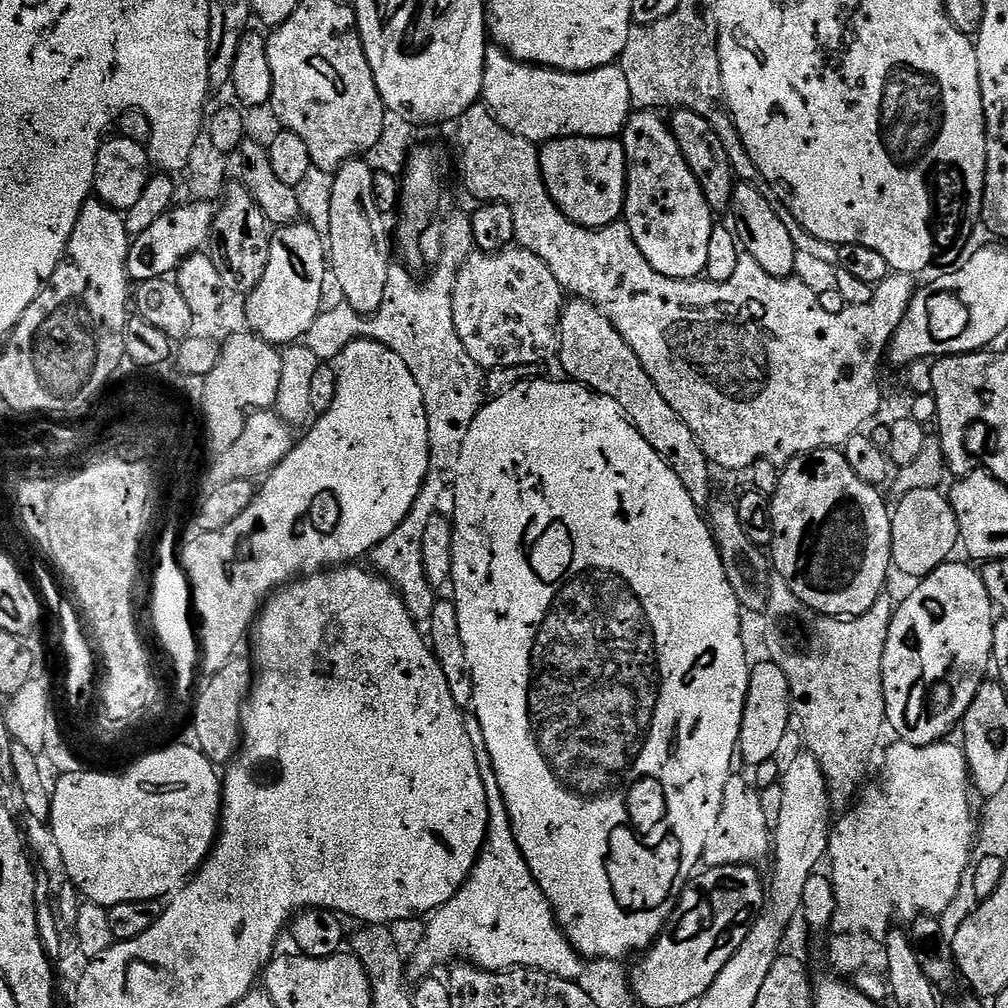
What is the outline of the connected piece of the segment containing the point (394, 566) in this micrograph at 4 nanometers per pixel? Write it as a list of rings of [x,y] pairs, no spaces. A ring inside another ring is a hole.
[[[432,482],[425,483],[419,498],[414,502],[410,514],[393,534],[383,540],[370,554],[373,569],[400,593],[403,602],[418,624],[426,624],[433,616],[434,606],[438,599],[435,588],[429,582],[423,562],[423,540],[427,523],[429,522],[434,507],[436,488]]]

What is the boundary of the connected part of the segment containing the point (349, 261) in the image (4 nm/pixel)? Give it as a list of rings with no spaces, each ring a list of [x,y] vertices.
[[[367,159],[347,160],[331,177],[326,256],[330,261],[331,272],[342,288],[343,303],[353,308],[358,315],[371,318],[382,306],[382,297],[386,294],[386,278],[394,256],[388,245],[388,232],[384,229],[385,217],[375,205],[376,196],[372,192],[374,168],[364,160]]]

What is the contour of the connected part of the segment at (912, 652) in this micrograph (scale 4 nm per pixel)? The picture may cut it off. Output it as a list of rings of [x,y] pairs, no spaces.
[[[947,562],[940,564],[936,569],[924,579],[921,579],[916,589],[905,598],[901,604],[895,605],[892,613],[892,621],[890,622],[890,630],[886,638],[886,650],[882,654],[882,686],[884,687],[884,714],[886,724],[889,729],[893,728],[897,732],[899,739],[906,744],[935,744],[943,741],[944,736],[952,727],[959,725],[964,719],[964,715],[970,710],[972,703],[976,701],[976,695],[981,684],[985,683],[984,676],[990,672],[990,665],[993,663],[992,643],[994,642],[994,605],[990,594],[986,590],[986,582],[982,582],[979,571],[971,563],[954,564],[955,562]]]

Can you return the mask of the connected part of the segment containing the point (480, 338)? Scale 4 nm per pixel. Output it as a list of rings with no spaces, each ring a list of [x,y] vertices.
[[[513,246],[502,252],[473,251],[460,267],[454,282],[452,309],[454,330],[466,346],[466,354],[485,370],[491,368],[528,368],[557,355],[560,350],[560,313],[564,311],[566,293],[560,287],[558,278],[550,274],[550,266],[542,262],[538,254]]]

